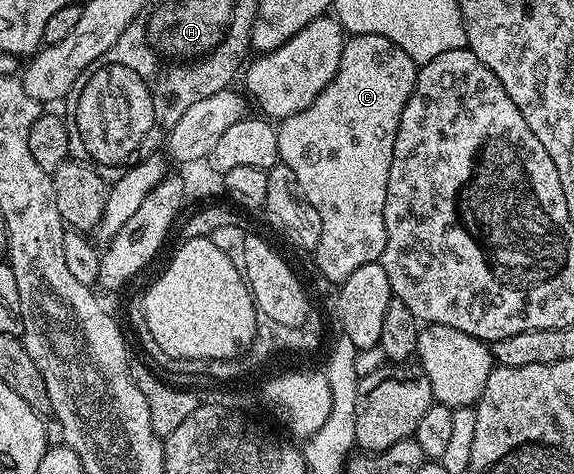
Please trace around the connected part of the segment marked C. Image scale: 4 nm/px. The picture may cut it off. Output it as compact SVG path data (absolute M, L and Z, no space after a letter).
M380 34L351 35L343 46L335 76L320 90L319 96L306 109L277 125L278 159L296 174L303 198L320 214L322 233L312 256L323 278L331 280L334 286L341 285L352 270L379 263L384 254L388 170L392 170L392 150L396 146L396 130L400 130L400 114L404 114L404 106L414 93L419 67L396 42Z

